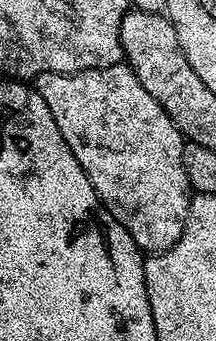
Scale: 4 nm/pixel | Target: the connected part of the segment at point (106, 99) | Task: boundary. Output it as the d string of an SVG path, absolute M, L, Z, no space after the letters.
M102 66L76 74L45 72L35 77L33 85L49 104L69 152L85 168L103 207L148 255L173 248L183 235L193 197L181 164L185 139L165 108L145 92L131 67Z

